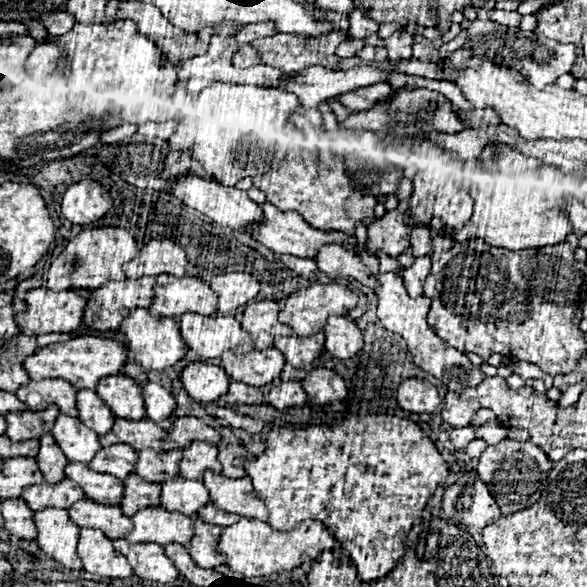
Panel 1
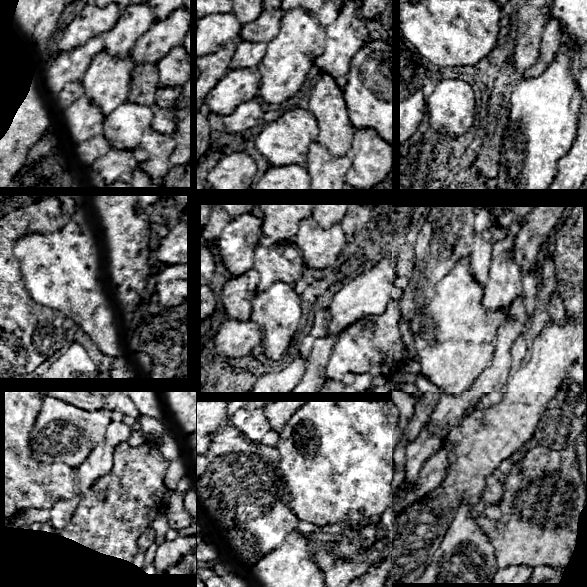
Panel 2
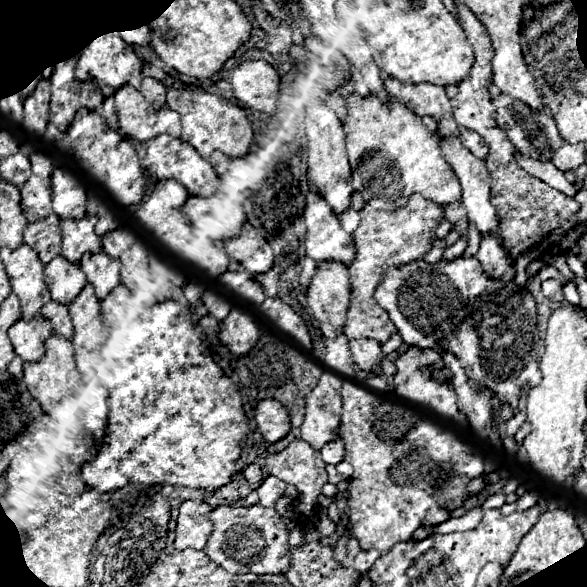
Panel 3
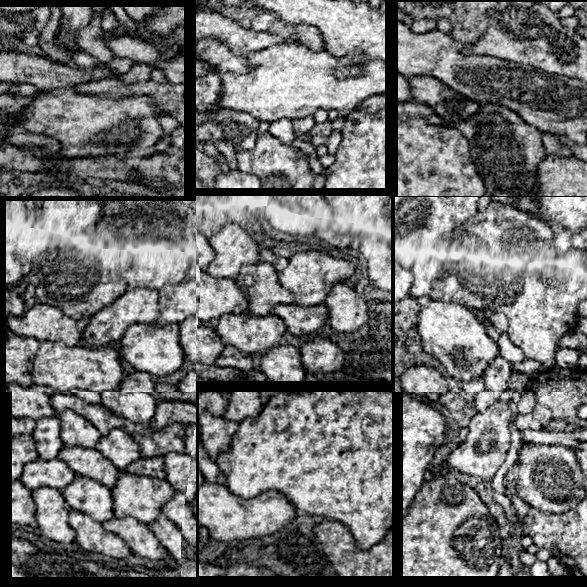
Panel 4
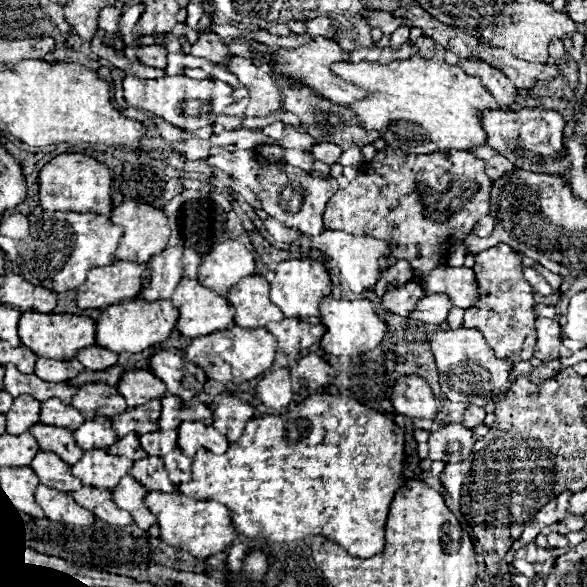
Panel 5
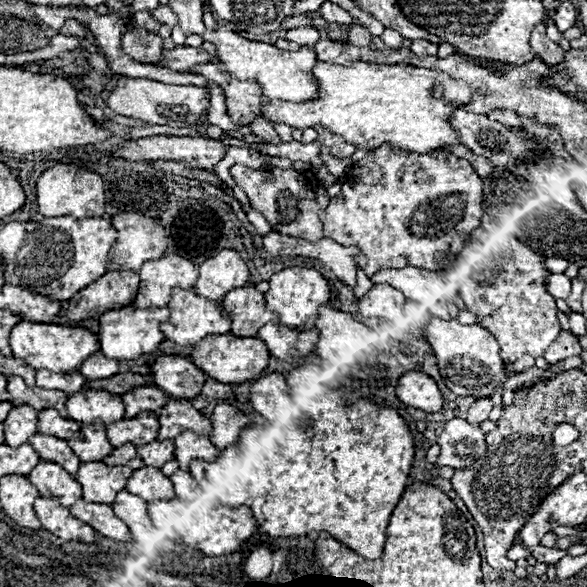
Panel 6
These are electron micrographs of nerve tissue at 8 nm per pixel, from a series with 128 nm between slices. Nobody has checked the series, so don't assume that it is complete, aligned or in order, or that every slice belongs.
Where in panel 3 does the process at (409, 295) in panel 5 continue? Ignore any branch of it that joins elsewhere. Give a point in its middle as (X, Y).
(327, 297)

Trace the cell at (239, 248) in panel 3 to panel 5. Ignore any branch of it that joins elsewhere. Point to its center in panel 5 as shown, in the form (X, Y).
(221, 269)

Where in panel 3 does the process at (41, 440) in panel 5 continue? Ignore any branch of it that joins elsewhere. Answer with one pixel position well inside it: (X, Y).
(35, 199)

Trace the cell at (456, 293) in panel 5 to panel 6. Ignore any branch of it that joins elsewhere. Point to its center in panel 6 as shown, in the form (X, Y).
(417, 285)

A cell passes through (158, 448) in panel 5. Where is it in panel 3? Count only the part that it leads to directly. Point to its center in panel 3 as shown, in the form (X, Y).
(66, 280)

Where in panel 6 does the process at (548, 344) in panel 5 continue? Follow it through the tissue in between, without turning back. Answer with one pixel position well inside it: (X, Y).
(564, 347)

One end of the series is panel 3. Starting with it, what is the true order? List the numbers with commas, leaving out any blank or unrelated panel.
3, 1, 2, 4, 6, 5

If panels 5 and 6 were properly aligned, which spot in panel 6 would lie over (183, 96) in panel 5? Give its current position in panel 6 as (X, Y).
(178, 101)

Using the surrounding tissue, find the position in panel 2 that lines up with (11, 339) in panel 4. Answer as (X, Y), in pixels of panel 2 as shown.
(342, 0)

